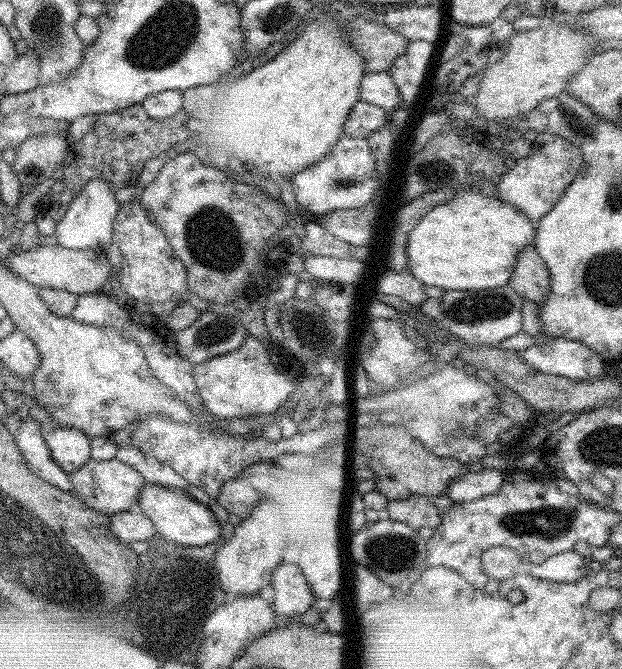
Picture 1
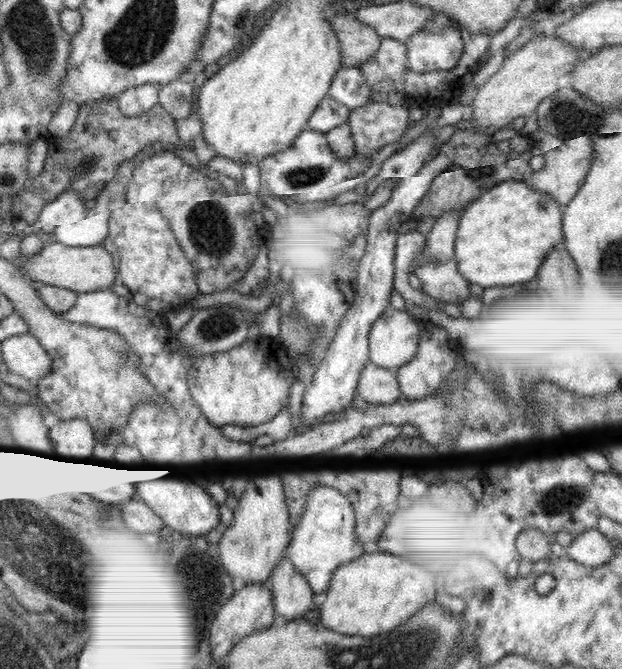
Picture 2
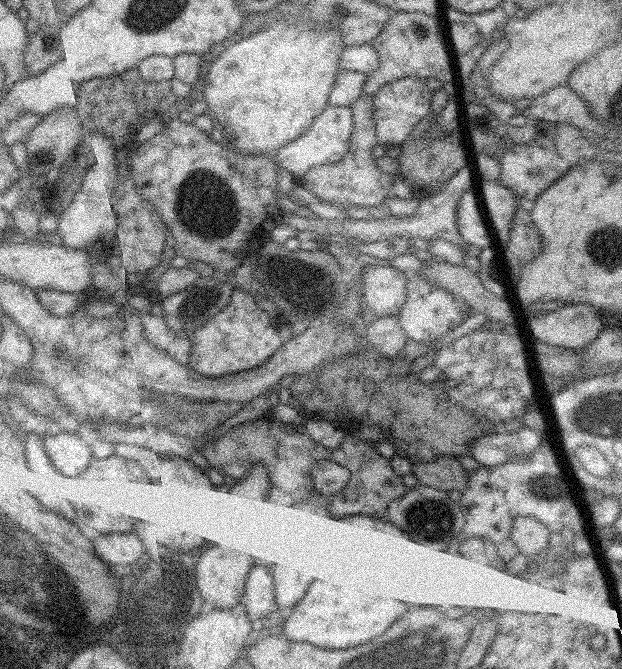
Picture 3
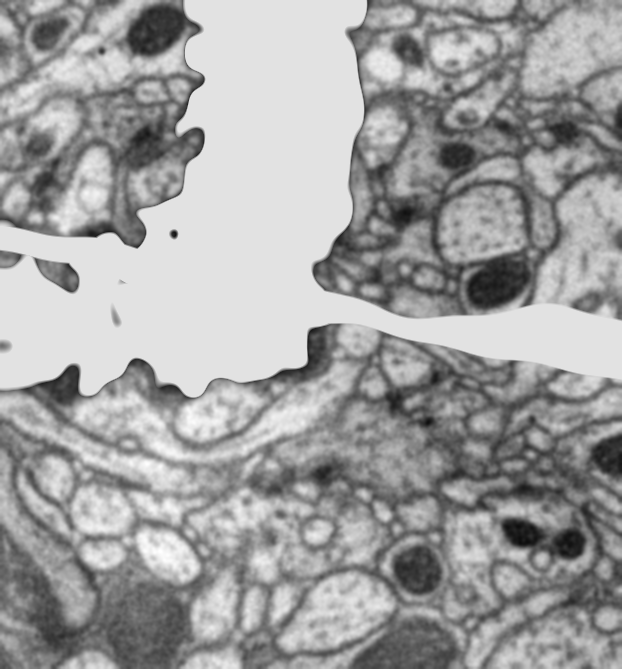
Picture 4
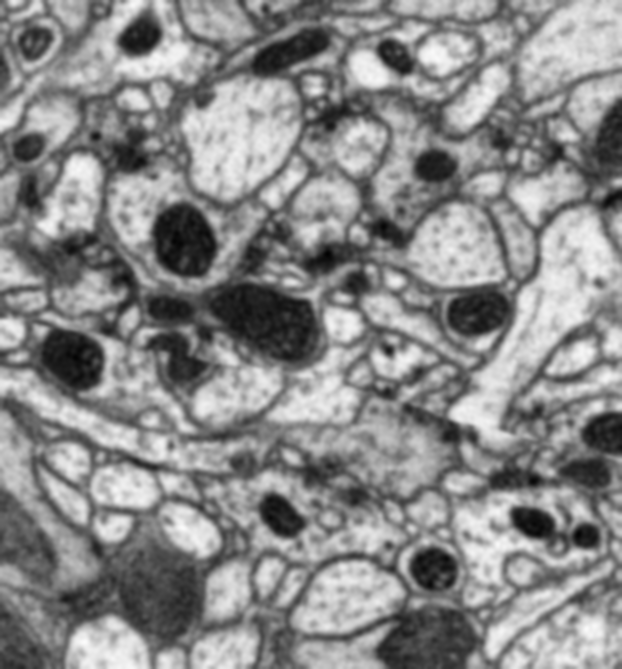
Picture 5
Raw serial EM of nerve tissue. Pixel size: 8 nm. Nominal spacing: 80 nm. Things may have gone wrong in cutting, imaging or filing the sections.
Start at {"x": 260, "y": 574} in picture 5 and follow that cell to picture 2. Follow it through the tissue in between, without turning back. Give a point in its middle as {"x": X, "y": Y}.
{"x": 292, "y": 597}

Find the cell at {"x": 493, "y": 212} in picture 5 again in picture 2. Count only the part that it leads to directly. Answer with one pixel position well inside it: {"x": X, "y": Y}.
{"x": 558, "y": 276}

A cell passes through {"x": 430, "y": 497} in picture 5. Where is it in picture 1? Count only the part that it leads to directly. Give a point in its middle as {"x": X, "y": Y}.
{"x": 417, "y": 511}

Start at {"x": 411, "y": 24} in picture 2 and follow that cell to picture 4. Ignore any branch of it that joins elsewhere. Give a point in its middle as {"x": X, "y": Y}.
{"x": 373, "y": 18}

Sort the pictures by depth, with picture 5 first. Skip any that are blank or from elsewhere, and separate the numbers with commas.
5, 4, 3, 1, 2

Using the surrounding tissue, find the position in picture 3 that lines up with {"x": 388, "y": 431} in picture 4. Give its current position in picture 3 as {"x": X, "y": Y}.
{"x": 404, "y": 387}

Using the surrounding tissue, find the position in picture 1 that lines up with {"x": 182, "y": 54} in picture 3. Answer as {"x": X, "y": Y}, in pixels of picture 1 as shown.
{"x": 190, "y": 88}

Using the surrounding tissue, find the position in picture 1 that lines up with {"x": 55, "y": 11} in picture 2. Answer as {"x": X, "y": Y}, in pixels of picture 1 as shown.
{"x": 75, "y": 18}

